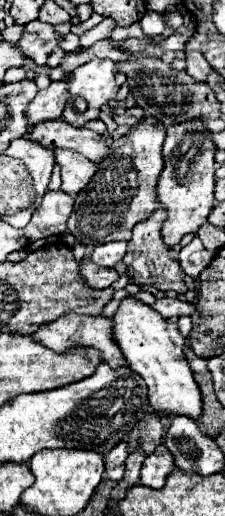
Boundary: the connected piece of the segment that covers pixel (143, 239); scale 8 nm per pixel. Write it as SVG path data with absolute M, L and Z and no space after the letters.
M160 208L160 210L152 212L152 216L148 220L136 224L136 228L132 230L132 240L128 244L128 254L124 256L124 264L128 268L128 276L134 280L134 284L152 284L162 292L174 290L178 294L186 294L188 286L184 284L184 272L182 272L178 260L170 258L170 250L162 242L160 230L162 230L164 220L166 220L166 212Z

